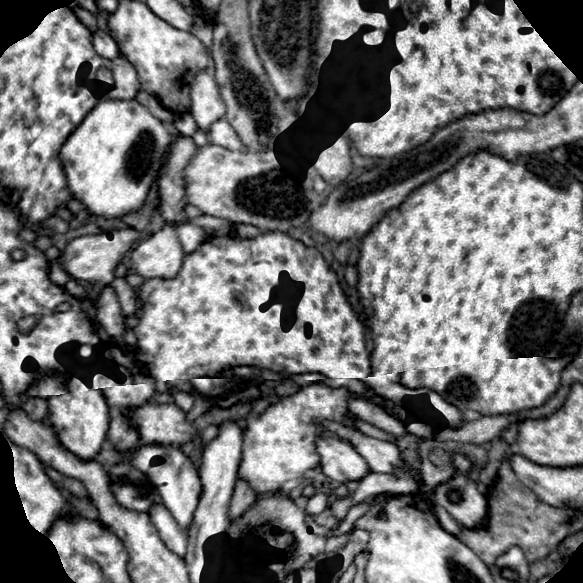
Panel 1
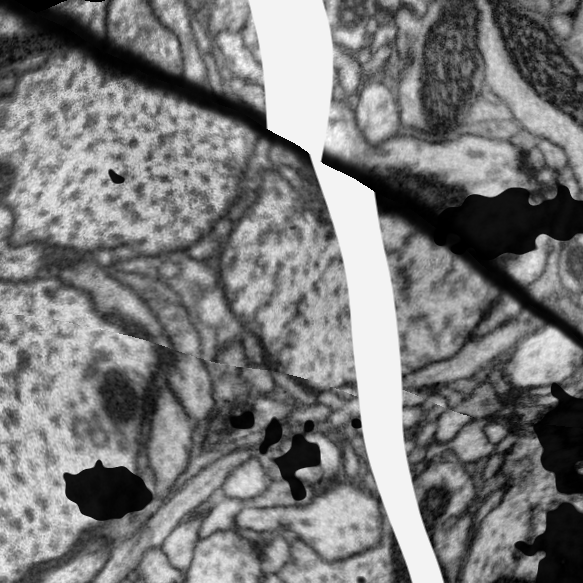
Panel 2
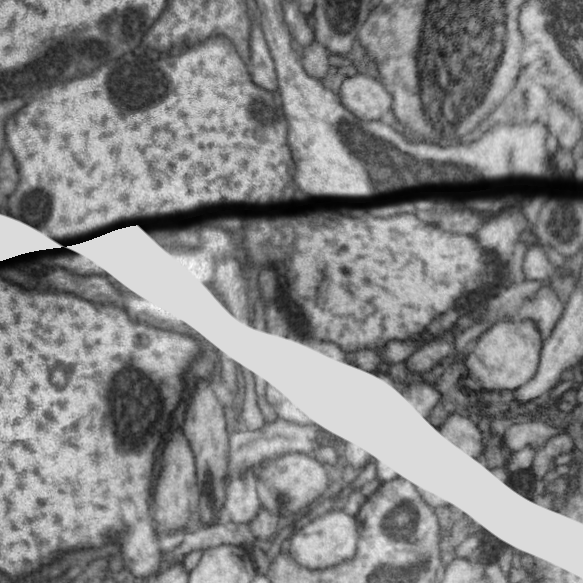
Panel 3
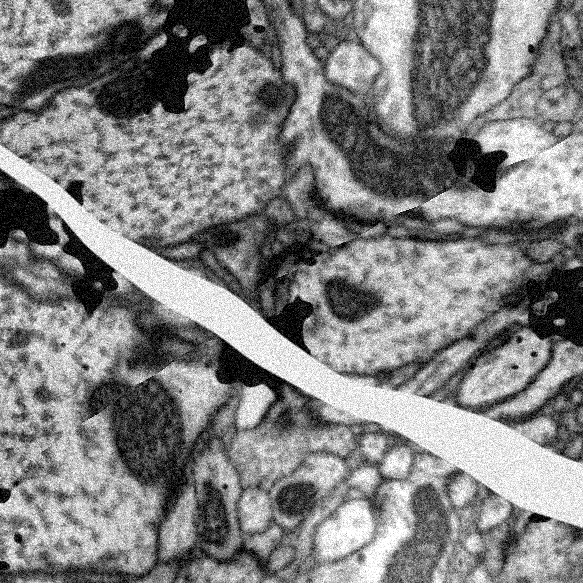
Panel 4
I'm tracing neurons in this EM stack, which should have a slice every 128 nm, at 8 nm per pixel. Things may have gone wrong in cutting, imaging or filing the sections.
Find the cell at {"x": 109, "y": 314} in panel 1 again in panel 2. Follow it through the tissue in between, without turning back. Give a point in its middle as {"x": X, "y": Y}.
{"x": 450, "y": 424}

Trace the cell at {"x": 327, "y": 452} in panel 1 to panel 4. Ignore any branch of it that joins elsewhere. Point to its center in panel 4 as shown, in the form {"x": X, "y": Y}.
{"x": 349, "y": 64}

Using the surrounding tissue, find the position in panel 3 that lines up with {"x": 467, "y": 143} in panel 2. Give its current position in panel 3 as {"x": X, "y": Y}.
{"x": 477, "y": 131}

